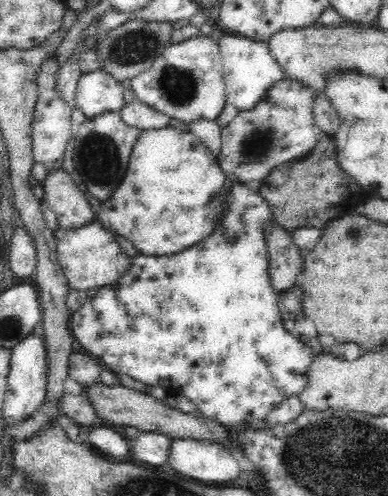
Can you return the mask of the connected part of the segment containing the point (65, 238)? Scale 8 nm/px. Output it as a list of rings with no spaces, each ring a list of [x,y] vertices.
[[[88,223],[76,230],[54,231],[57,243],[57,261],[72,290],[101,288],[116,283],[128,271],[132,257],[128,257],[111,233],[101,229],[99,223]]]

